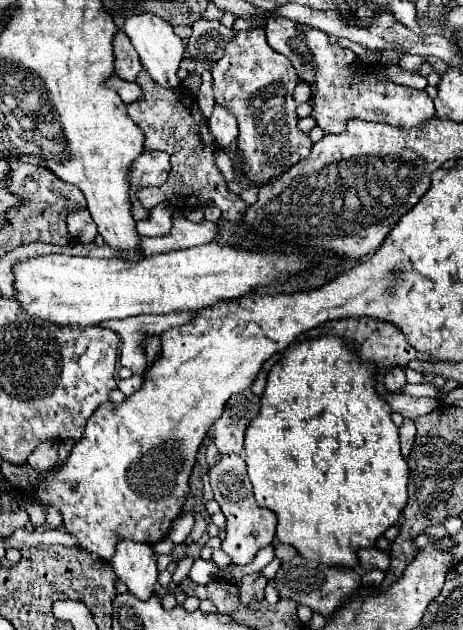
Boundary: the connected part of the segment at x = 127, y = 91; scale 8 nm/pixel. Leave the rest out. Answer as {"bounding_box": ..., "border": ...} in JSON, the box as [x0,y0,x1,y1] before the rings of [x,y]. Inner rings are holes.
{"bounding_box":[105,76,141,104],"border":[[[111,76],[105,86],[115,90],[125,104],[141,100],[141,88],[135,82],[125,82],[125,80],[119,80],[119,76]]]}

